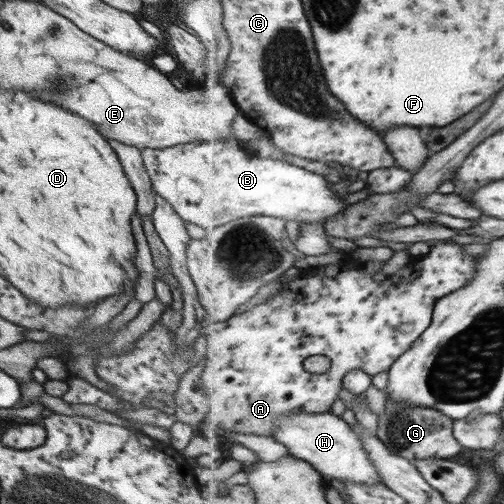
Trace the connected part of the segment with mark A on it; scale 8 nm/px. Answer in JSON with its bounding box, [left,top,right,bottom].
[198,243,478,437]

